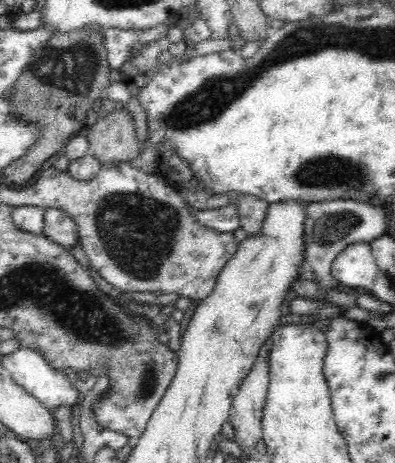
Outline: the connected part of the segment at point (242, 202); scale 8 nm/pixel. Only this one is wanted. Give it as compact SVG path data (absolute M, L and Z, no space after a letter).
M226 193L229 202L234 202L240 215L240 227L248 236L256 236L261 233L264 221L268 214L269 203L258 199L256 195L248 193Z

